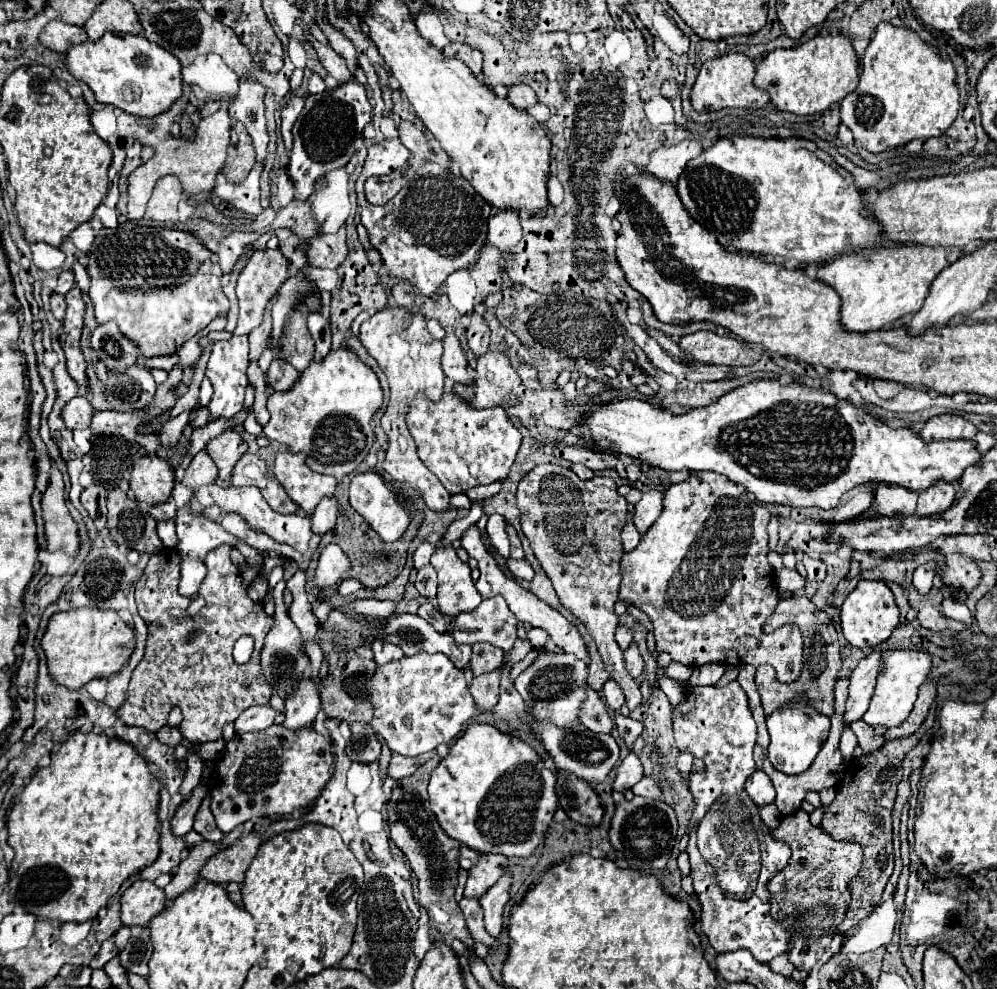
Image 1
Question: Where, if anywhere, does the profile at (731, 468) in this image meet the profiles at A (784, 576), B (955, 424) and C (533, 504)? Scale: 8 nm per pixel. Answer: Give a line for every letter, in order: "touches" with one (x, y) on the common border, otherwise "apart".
A: apart
B: touches (941, 440)
C: apart

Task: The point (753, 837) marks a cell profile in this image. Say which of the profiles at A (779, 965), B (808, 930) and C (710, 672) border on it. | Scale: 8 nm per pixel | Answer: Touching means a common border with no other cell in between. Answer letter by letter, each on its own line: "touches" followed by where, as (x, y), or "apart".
A: touches (777, 955)
B: touches (769, 893)
C: touches (701, 685)

